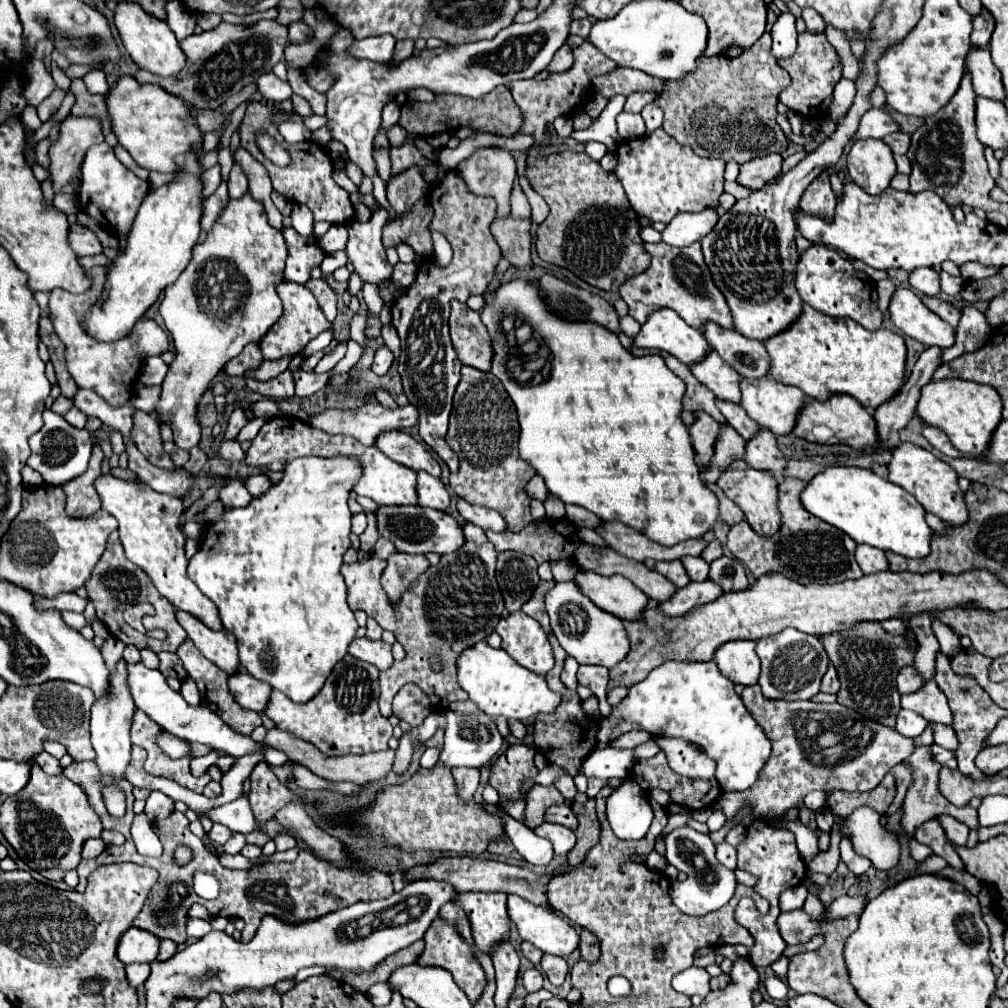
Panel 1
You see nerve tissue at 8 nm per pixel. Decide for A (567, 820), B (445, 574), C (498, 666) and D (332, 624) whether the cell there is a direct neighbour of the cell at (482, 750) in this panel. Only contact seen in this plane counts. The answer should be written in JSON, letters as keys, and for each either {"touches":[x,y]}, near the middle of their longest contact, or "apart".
{"A":"apart","B":{"touches":[458,700]},"C":{"touches":[480,709]},"D":"apart"}

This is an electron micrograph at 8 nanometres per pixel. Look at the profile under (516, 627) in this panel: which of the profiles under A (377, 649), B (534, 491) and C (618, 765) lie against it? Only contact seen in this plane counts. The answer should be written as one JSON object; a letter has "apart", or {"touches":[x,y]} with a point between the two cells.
{"A":"apart","B":"apart","C":"apart"}

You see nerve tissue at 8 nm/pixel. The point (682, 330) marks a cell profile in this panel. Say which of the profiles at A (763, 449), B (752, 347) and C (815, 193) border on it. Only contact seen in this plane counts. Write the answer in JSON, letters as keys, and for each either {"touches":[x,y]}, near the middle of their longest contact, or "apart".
{"A":"apart","B":{"touches":[707,340]},"C":"apart"}

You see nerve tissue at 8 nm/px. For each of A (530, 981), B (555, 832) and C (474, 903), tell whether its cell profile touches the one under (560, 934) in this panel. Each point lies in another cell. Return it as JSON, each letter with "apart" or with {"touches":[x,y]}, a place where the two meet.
{"A":"apart","B":"apart","C":{"touches":[507,909]}}

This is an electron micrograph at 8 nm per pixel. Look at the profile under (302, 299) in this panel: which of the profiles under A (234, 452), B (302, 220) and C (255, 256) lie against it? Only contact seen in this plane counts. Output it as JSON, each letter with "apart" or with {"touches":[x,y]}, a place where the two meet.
{"A":"apart","B":"apart","C":{"touches":[281,314]}}

